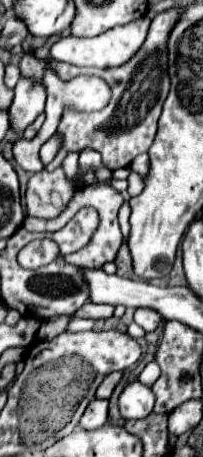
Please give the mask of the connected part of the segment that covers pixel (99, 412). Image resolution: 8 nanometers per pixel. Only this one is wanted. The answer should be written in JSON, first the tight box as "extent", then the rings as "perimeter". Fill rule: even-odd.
{"extent":[80,400,108,430],"perimeter":[[[92,400],[84,412],[84,416],[80,418],[80,426],[84,430],[96,430],[100,428],[108,418],[108,400]]]}

